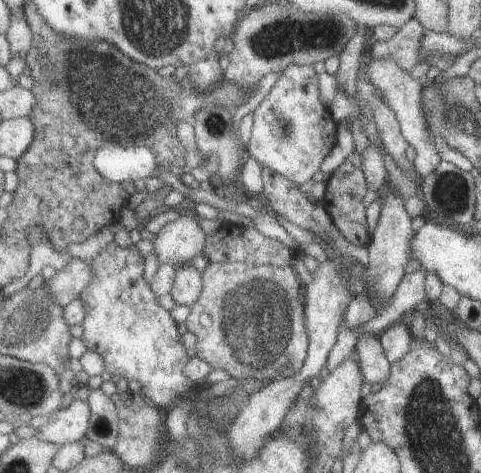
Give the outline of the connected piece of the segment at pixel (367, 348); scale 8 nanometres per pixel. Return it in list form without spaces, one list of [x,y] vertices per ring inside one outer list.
[[[362,335],[357,344],[356,356],[362,366],[366,382],[384,384],[390,378],[394,364],[390,362],[379,335]]]

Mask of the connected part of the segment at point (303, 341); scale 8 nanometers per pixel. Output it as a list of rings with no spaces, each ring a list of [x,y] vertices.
[[[246,261],[211,263],[203,272],[204,292],[192,307],[187,328],[197,338],[197,352],[215,369],[226,370],[236,379],[275,381],[298,374],[307,362],[311,335],[307,327],[305,286],[295,268],[276,265],[253,265]]]

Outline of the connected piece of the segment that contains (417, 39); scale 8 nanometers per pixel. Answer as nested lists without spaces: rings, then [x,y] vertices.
[[[414,17],[395,37],[387,41],[377,41],[368,59],[393,58],[404,70],[412,72],[422,61],[423,38],[426,31],[423,22]]]

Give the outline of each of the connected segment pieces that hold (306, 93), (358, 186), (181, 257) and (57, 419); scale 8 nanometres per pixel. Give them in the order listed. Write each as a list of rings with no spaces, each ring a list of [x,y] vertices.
[[[292,65],[287,68],[260,108],[255,110],[254,118],[251,140],[246,145],[248,156],[255,156],[265,167],[287,176],[299,185],[312,183],[312,178],[320,172],[324,160],[338,142],[339,122],[330,107],[324,106],[322,102],[320,76],[312,65]]]
[[[353,152],[350,154],[332,174],[327,186],[323,202],[335,218],[336,224],[343,230],[344,236],[358,246],[369,246],[373,238],[373,230],[369,225],[371,192],[363,171],[363,153]]]
[[[183,215],[180,220],[171,222],[162,232],[156,235],[154,253],[157,255],[160,264],[170,263],[178,268],[190,264],[196,257],[205,254],[208,235],[201,225],[200,216]]]
[[[74,400],[72,404],[50,417],[49,424],[41,427],[34,435],[49,443],[75,443],[87,436],[92,407],[88,401]]]

